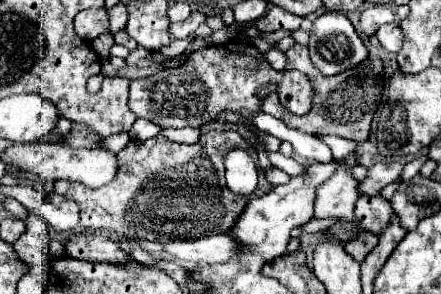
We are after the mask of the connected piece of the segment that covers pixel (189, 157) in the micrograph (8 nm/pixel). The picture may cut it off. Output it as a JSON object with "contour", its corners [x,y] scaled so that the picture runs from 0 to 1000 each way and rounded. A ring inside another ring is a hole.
{"contour":[[[531,446],[467,452],[440,493],[385,493],[385,480],[367,459],[331,480],[295,480],[268,520],[268,595],[254,622],[227,643],[200,643],[168,616],[127,616],[122,650],[159,663],[177,690],[186,772],[245,786],[268,806],[435,820],[485,793],[517,793],[549,731],[558,690],[608,650],[594,582],[590,643],[576,663],[531,663],[512,636],[508,527],[526,514],[526,500],[544,500],[567,520],[562,486]],[[395,507],[404,507],[404,534]]]}

